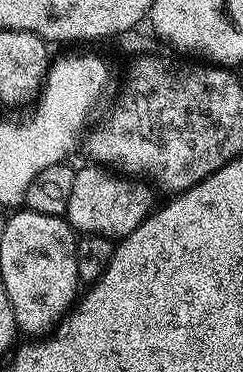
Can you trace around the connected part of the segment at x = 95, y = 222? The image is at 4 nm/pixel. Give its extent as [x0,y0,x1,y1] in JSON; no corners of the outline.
[64,164,155,240]

